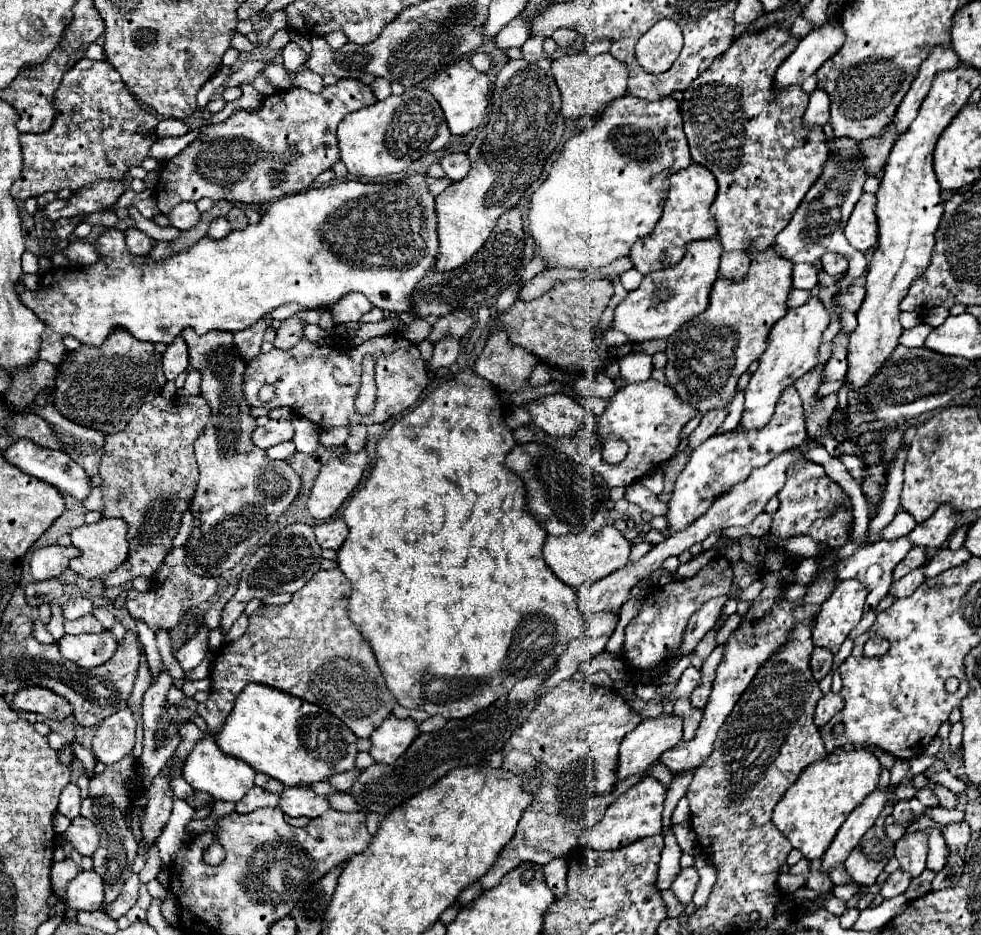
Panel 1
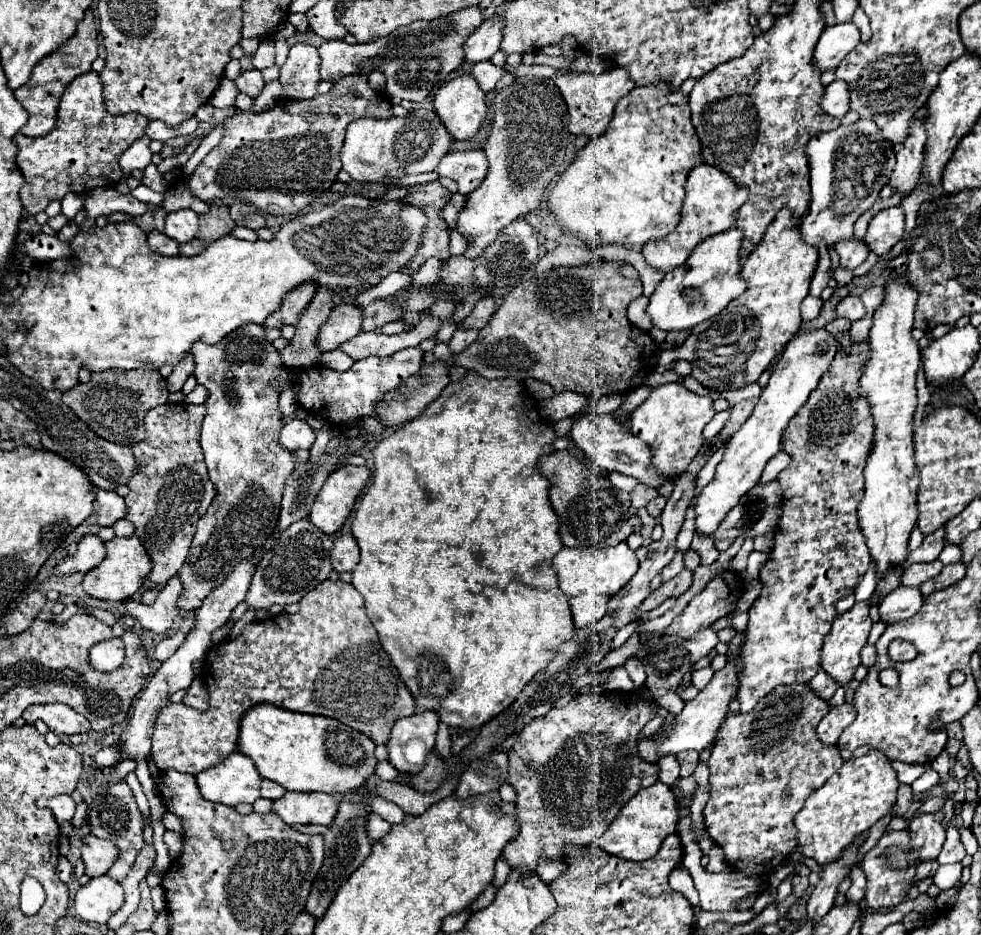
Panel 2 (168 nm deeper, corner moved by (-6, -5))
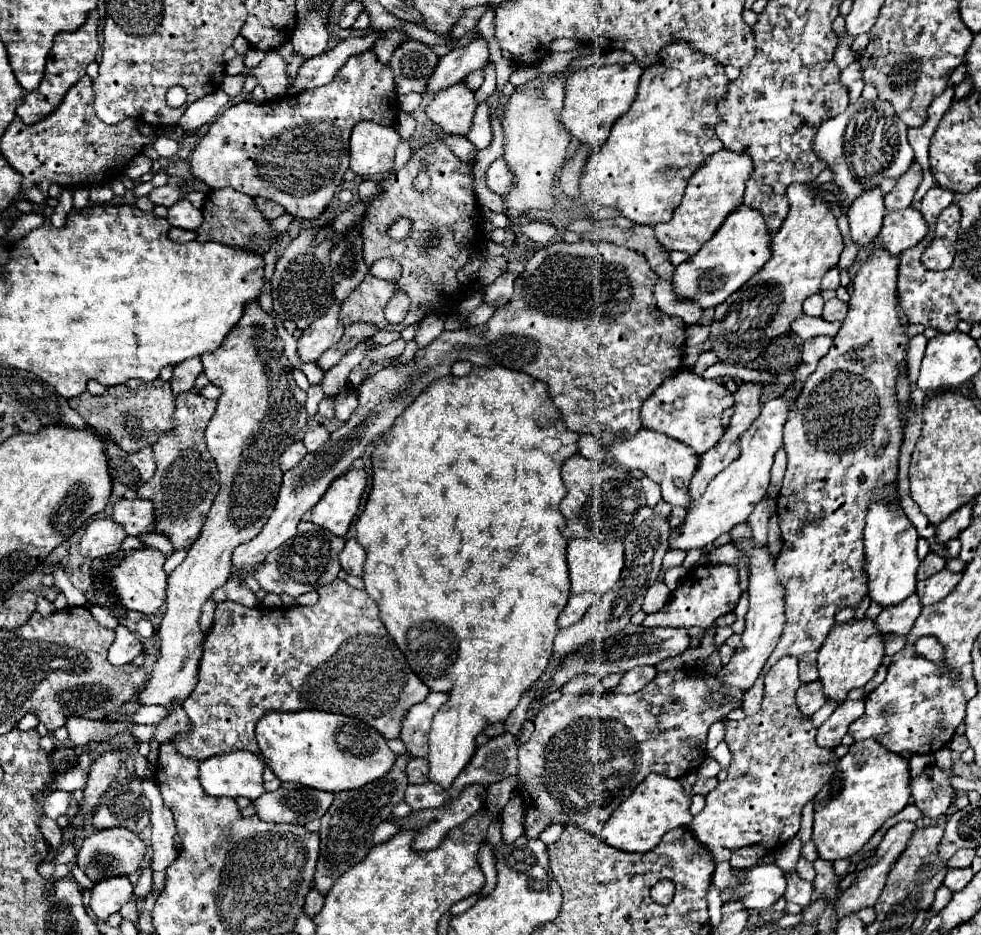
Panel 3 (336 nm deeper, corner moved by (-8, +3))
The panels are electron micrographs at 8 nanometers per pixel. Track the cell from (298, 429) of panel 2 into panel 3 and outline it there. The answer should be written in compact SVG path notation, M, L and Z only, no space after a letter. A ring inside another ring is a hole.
M310 425L306 431L304 431L304 435L302 435L302 443L306 445L306 449L308 451L316 451L320 445L324 445L326 443L326 439L328 439L328 431L322 427L322 425Z

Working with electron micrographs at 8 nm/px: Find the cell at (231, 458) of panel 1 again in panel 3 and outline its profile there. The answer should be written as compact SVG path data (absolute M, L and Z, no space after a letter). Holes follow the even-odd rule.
M258 303L248 305L244 317L236 323L236 327L230 329L222 345L212 353L204 353L200 359L204 365L204 375L210 379L210 383L222 389L216 413L212 415L206 427L208 451L214 457L218 473L220 473L220 491L212 503L210 513L206 515L200 537L190 547L186 559L168 575L166 613L158 629L160 631L160 655L152 669L148 685L140 693L142 705L164 705L170 711L180 707L182 701L196 687L198 665L202 659L202 643L204 643L204 635L198 627L202 605L208 601L210 593L216 587L228 581L231 573L232 551L238 545L254 539L260 533L262 525L272 515L276 499L278 499L278 491L282 485L282 475L284 475L280 469L280 457L288 445L300 439L302 429L308 423L308 415L304 409L306 393L296 385L292 377L290 361L284 355L284 343L276 333L272 317L264 313Z

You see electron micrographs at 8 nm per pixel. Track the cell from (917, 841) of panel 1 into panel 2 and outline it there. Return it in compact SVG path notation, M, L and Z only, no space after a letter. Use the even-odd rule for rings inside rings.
M922 813L914 817L908 831L912 837L912 847L920 853L924 861L938 857L946 839L946 829L932 813Z

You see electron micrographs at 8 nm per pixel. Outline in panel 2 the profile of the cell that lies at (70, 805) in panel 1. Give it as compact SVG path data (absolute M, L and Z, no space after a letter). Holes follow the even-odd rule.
M58 795L58 797L52 797L52 799L48 801L48 807L52 809L54 819L56 819L56 823L60 825L60 831L62 831L64 835L68 835L68 837L76 835L76 829L70 825L72 815L74 815L74 811L76 811L74 799L72 799L70 795Z

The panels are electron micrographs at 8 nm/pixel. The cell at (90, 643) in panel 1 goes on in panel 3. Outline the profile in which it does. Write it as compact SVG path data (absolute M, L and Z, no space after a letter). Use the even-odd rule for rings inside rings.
M118 627L116 629L116 639L108 649L108 661L112 665L126 665L130 663L138 653L142 651L142 643L140 639L134 637L132 631L128 631L126 627Z

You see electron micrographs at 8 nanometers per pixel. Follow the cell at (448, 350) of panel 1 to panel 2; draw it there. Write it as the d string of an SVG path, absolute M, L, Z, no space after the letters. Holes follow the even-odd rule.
M458 327L458 329L454 331L454 337L452 337L450 343L448 343L450 351L452 351L452 353L464 351L464 349L476 339L476 335L478 335L478 331L474 331L474 329L462 329L462 327Z

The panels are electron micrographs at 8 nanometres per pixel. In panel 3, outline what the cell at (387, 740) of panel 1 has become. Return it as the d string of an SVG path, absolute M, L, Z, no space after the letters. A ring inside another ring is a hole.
M430 693L420 705L414 705L404 721L400 739L412 757L428 757L428 733L436 711L448 699L448 693Z

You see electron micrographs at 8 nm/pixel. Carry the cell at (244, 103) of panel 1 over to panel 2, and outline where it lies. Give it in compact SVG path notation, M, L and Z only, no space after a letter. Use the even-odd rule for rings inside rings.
M256 69L244 71L234 83L236 83L236 87L238 87L240 93L246 93L250 97L258 97L260 91L262 91L262 87L264 87L262 71L256 71Z

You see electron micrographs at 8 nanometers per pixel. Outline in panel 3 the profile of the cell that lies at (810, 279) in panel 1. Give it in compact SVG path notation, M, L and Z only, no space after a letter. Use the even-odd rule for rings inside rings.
M832 267L822 279L822 289L838 289L838 285L840 285L840 271Z

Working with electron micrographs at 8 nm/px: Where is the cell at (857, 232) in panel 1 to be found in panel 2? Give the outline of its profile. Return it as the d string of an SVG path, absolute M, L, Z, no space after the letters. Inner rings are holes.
M890 207L880 211L868 225L864 241L876 255L886 255L904 237L904 213L902 207Z

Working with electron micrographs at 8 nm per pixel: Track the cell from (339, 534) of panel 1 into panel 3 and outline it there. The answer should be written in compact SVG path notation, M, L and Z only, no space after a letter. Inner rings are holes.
M348 539L344 549L340 551L340 565L346 573L362 575L362 563L364 563L364 547L356 539Z

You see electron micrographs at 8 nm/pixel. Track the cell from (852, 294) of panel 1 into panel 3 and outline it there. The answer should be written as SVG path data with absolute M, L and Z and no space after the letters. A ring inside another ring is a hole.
M834 297L834 299L826 301L822 319L826 319L826 321L844 321L846 313L848 313L848 305L844 301L840 301L840 299Z

